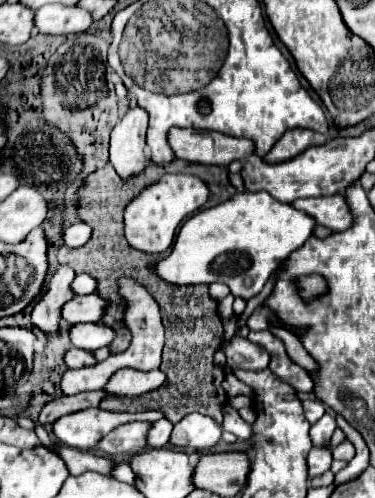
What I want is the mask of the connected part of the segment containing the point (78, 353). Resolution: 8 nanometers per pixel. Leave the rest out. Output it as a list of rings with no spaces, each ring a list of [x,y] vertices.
[[[72,348],[72,350],[68,350],[66,354],[68,354],[68,356],[66,356],[64,360],[66,360],[66,364],[68,364],[70,368],[92,366],[92,364],[98,362],[90,350],[78,350],[78,348]]]

